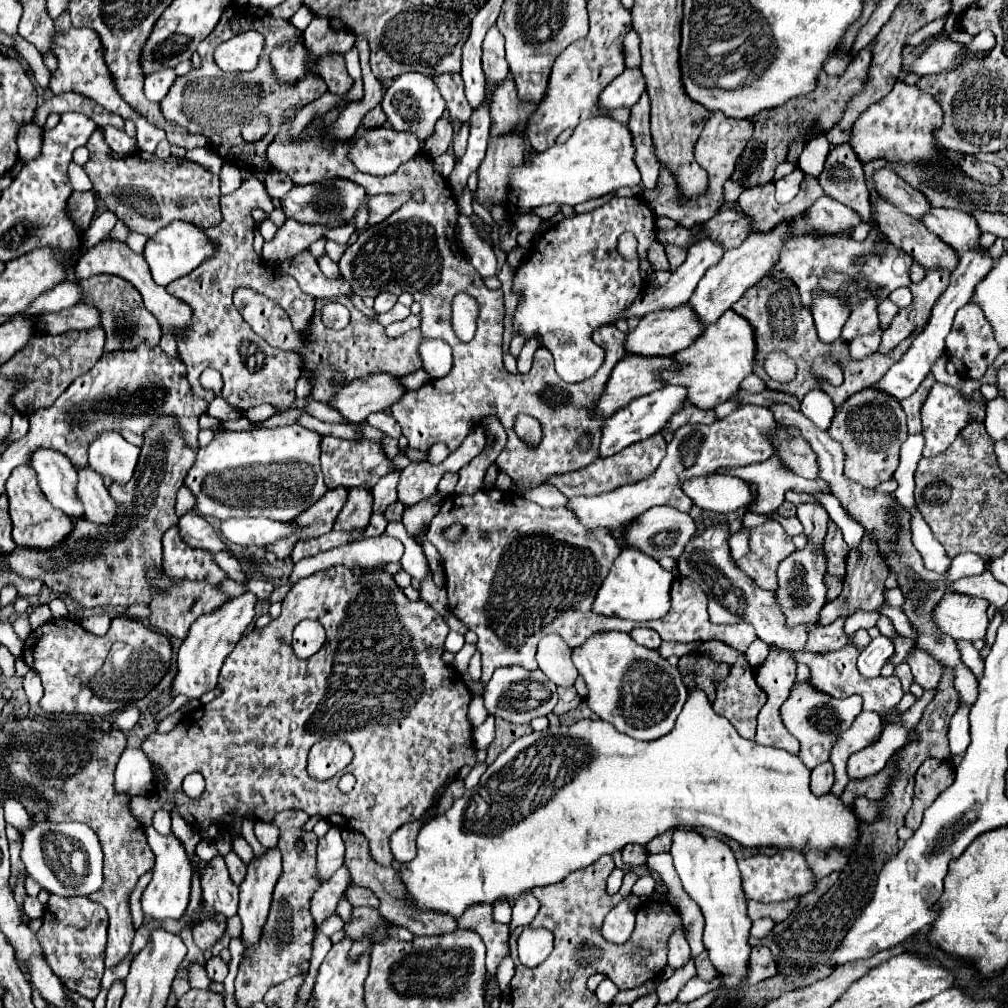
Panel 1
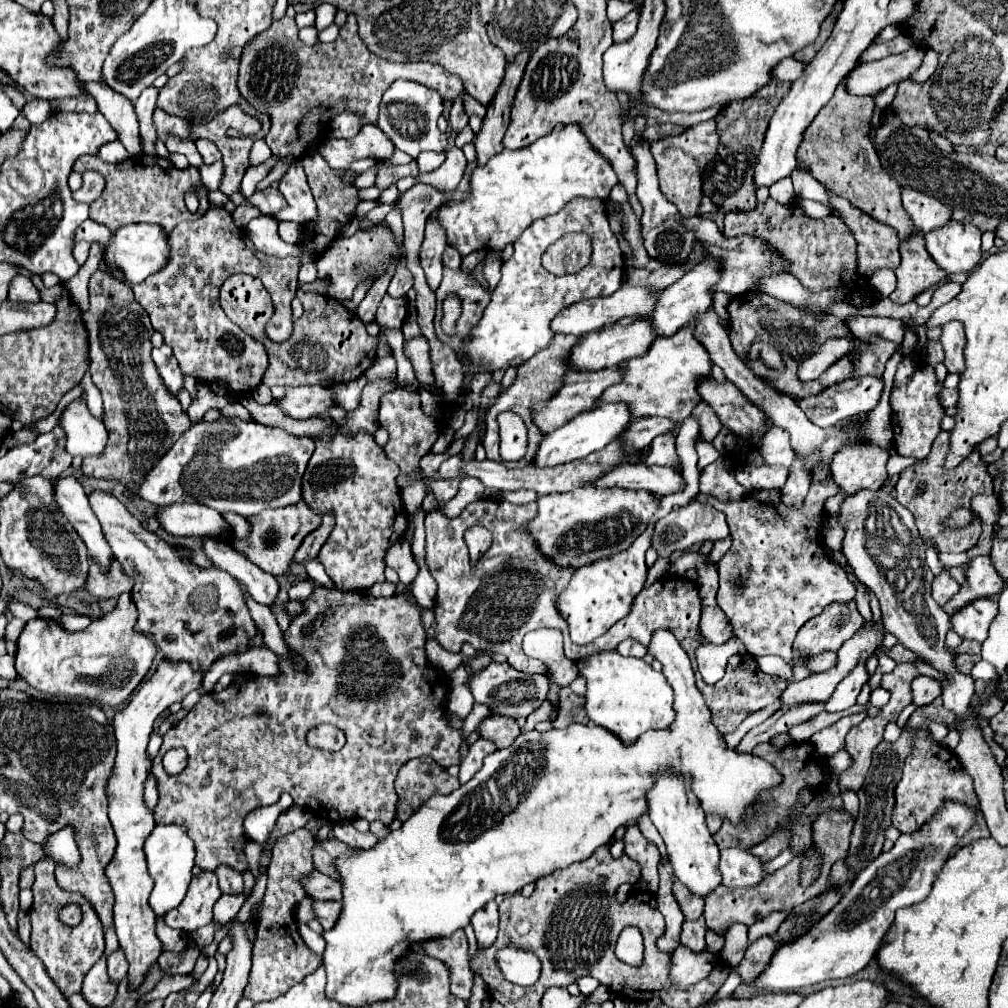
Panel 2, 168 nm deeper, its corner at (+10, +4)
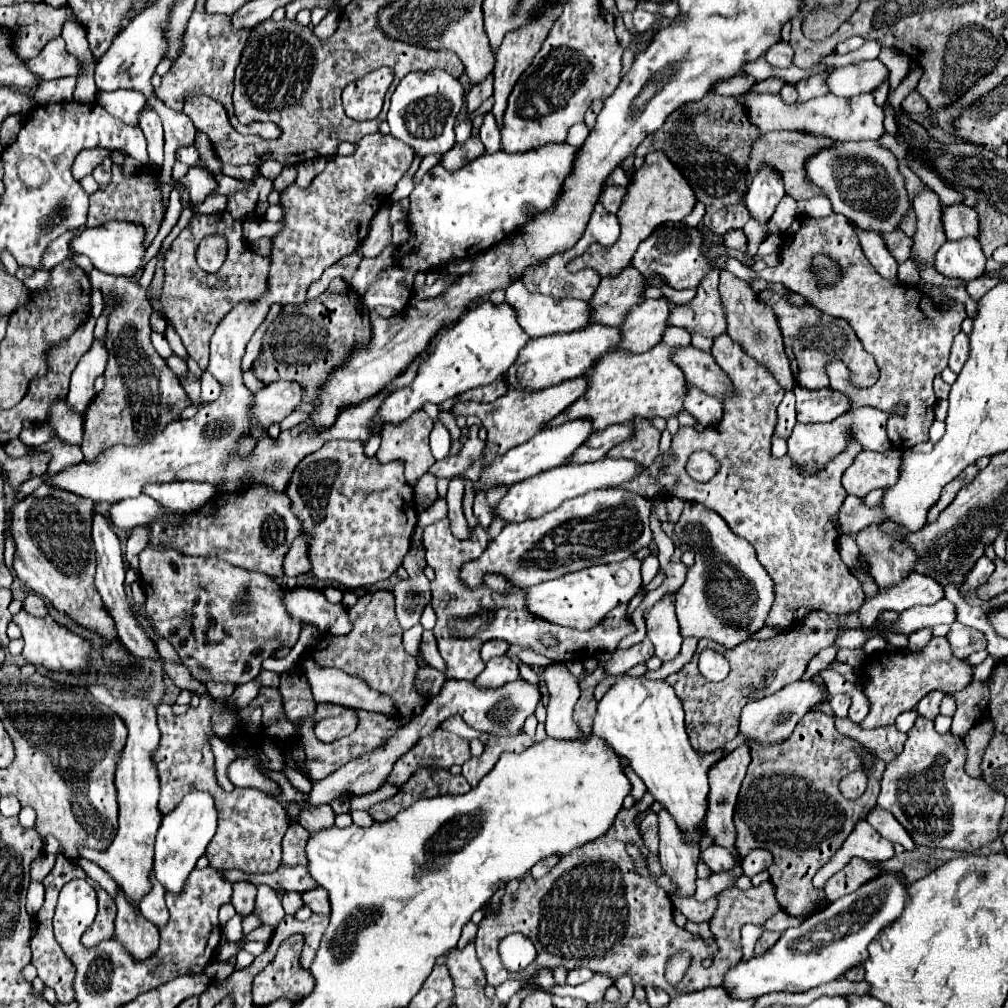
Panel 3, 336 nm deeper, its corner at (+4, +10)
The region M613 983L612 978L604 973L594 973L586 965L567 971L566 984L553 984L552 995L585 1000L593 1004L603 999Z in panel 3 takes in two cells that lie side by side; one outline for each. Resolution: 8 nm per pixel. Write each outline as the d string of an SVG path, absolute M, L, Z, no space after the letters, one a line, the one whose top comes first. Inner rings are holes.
M581 965L571 971L567 971L566 983L576 986L590 981L591 978L594 978L594 971L590 970L586 965Z
M594 973L594 978L590 981L583 982L581 985L557 985L553 984L552 995L570 997L585 1000L588 1004L593 1004L603 999L604 994L613 983L612 978L604 973Z

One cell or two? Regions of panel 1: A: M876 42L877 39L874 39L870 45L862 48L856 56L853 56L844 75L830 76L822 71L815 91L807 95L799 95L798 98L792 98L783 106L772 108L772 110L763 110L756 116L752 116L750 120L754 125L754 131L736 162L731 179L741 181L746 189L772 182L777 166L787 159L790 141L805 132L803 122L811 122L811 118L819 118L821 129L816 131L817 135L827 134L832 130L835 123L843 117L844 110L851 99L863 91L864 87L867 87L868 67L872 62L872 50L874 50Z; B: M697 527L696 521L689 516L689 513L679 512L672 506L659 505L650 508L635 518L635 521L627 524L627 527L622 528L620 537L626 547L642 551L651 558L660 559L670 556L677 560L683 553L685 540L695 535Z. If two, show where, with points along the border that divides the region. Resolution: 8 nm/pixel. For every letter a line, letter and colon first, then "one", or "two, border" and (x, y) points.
A: one
B: one

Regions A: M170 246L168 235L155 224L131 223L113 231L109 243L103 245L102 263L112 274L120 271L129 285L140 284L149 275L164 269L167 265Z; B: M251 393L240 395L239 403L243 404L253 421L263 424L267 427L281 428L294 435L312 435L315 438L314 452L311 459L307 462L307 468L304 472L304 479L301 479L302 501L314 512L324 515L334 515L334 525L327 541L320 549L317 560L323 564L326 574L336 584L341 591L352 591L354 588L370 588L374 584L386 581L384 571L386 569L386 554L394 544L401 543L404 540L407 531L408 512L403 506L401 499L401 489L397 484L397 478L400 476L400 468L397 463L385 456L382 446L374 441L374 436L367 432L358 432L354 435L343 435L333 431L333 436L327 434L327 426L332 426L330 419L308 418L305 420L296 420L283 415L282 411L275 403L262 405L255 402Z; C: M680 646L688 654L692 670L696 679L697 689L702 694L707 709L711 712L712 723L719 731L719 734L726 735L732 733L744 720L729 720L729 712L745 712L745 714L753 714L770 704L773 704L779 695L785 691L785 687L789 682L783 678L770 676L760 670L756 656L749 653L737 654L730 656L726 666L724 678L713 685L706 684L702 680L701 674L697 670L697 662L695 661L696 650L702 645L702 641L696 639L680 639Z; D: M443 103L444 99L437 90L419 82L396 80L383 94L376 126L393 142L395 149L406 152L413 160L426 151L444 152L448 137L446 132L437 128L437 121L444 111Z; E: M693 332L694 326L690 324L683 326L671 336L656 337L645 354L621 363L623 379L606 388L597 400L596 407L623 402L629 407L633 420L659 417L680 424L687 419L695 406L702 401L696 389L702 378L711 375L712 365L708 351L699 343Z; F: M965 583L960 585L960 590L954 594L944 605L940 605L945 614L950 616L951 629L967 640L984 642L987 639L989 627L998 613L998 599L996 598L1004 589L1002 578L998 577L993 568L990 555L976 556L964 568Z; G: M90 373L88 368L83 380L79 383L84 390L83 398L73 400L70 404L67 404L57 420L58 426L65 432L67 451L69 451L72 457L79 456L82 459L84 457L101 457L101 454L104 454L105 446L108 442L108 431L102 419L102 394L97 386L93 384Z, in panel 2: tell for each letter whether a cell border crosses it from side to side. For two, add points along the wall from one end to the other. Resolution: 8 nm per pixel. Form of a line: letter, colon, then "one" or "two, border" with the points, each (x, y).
A: one
B: one
C: one
D: one
E: one
F: two, border (995, 597), (974, 598), (966, 602), (950, 616)
G: two, border (83, 398), (86, 402), (86, 407), (102, 421)

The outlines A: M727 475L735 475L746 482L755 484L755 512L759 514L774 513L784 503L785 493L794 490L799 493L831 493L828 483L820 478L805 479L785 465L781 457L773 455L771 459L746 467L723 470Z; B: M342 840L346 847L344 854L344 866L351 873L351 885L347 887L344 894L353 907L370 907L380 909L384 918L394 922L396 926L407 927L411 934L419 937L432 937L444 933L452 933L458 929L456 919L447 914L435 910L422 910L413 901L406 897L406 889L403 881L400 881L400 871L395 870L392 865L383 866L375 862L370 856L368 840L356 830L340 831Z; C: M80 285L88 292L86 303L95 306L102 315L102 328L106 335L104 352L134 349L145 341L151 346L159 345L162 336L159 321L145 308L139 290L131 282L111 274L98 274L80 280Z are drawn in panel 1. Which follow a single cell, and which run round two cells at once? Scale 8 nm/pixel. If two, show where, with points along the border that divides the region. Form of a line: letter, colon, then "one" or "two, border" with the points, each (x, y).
A: one
B: two, border (351, 885), (360, 885), (368, 888), (378, 899), (380, 908)
C: one

